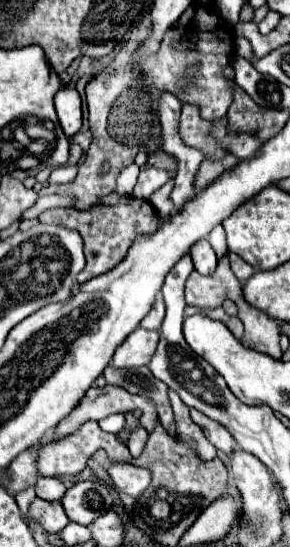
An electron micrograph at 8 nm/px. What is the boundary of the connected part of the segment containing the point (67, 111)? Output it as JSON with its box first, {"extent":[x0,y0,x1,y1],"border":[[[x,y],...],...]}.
{"extent":[55,87,81,137],"border":[[[63,87],[55,95],[55,111],[63,127],[63,133],[67,137],[73,137],[81,129],[81,97],[77,89]]]}

